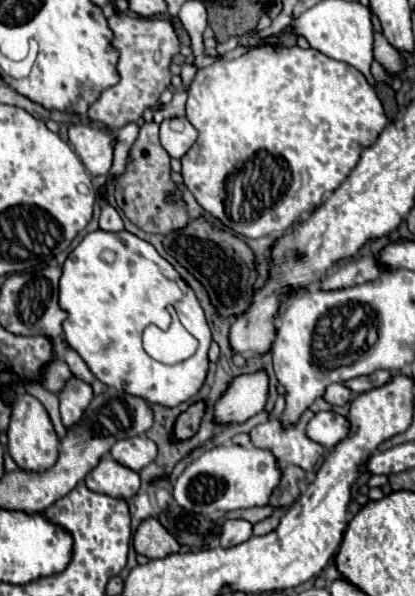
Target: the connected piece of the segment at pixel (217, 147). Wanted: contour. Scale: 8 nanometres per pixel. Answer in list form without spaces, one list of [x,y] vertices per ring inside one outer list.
[[[280,44],[256,46],[250,52],[242,54],[240,58],[234,58],[230,62],[216,62],[214,66],[198,70],[196,78],[192,82],[192,88],[188,92],[186,116],[194,124],[194,128],[198,130],[198,138],[182,158],[184,184],[196,196],[196,200],[200,202],[200,206],[206,212],[220,218],[236,234],[242,234],[242,236],[248,236],[248,238],[260,238],[260,236],[266,236],[266,234],[282,234],[284,230],[296,226],[302,220],[304,214],[312,214],[322,204],[322,200],[326,200],[346,180],[346,176],[356,166],[356,162],[360,158],[360,152],[376,142],[376,138],[380,136],[380,132],[384,130],[384,126],[388,122],[374,88],[368,84],[368,80],[356,68],[352,68],[346,62],[332,60],[330,56],[324,56],[322,52],[318,52],[314,48],[302,50],[300,46],[286,48],[286,46],[280,46]]]

